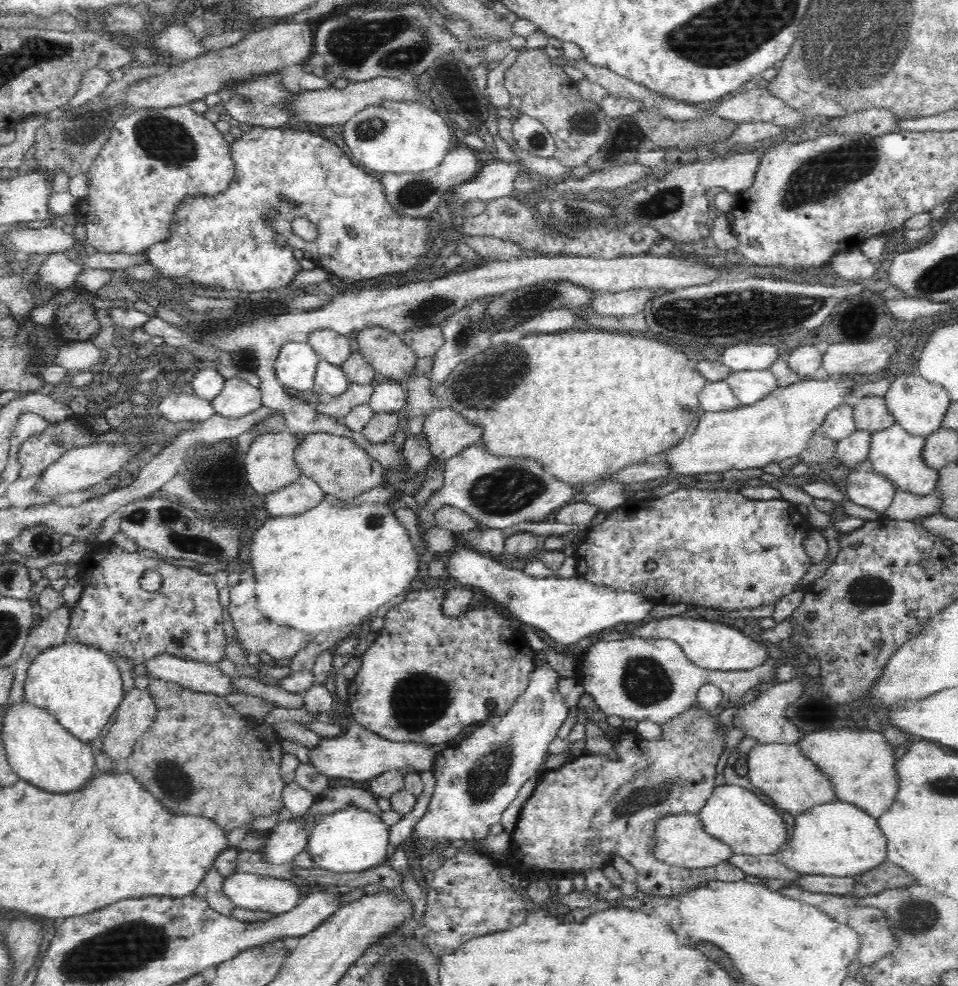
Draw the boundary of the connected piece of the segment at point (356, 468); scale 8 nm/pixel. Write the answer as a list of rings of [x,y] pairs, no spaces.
[[[313,433],[301,436],[293,460],[297,469],[310,477],[311,480],[326,494],[332,494],[343,501],[353,500],[355,497],[383,484],[385,469],[373,460],[366,450],[357,446],[348,438],[340,438],[332,434]]]

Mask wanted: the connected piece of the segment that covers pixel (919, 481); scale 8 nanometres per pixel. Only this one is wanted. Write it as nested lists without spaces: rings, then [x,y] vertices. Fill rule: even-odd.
[[[899,423],[894,424],[891,428],[874,432],[868,460],[872,463],[874,472],[890,479],[898,489],[928,495],[938,488],[941,474],[940,469],[928,466],[924,459],[924,448],[927,444],[928,437],[915,436]]]

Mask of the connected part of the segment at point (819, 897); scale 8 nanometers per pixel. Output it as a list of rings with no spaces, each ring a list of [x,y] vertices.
[[[779,883],[775,886],[778,887],[779,894],[783,895],[785,898],[792,898],[799,902],[814,906],[821,912],[824,912],[829,918],[832,918],[835,922],[848,926],[858,937],[858,946],[856,948],[857,954],[855,955],[855,959],[858,959],[860,965],[870,966],[877,959],[888,955],[889,951],[893,949],[893,937],[892,934],[889,933],[889,926],[886,925],[885,919],[882,918],[880,910],[872,907],[857,906],[856,898],[848,899],[829,896],[828,894],[815,894],[809,890],[804,890],[796,884]]]

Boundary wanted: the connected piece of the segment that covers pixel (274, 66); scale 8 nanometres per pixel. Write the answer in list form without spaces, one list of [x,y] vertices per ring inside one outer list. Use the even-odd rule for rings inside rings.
[[[288,21],[264,26],[252,34],[246,34],[228,48],[182,61],[168,67],[156,78],[136,83],[133,89],[122,94],[125,97],[125,104],[138,109],[172,108],[189,105],[191,102],[206,98],[208,94],[218,94],[221,90],[231,89],[232,86],[247,85],[262,78],[276,78],[276,74],[283,75],[290,66],[304,64],[306,58],[312,56],[312,34],[312,28],[302,23]]]

